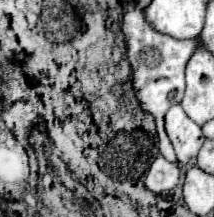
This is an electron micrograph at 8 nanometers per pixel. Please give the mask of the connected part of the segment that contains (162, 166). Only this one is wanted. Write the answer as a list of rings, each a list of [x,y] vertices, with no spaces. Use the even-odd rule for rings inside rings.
[[[158,155],[154,159],[148,175],[146,175],[144,187],[146,187],[146,191],[150,191],[154,195],[160,195],[160,193],[172,189],[178,183],[178,175],[180,175],[178,163],[170,163],[162,155]]]

